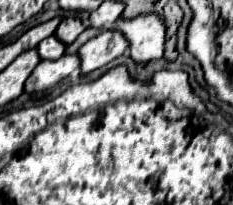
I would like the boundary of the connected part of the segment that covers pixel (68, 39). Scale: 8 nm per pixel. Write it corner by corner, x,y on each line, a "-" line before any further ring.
67,16
67,18
63,18
63,22
59,24
55,34
59,36
61,42
71,44
83,30
85,30
85,26
83,26
83,22
77,16

